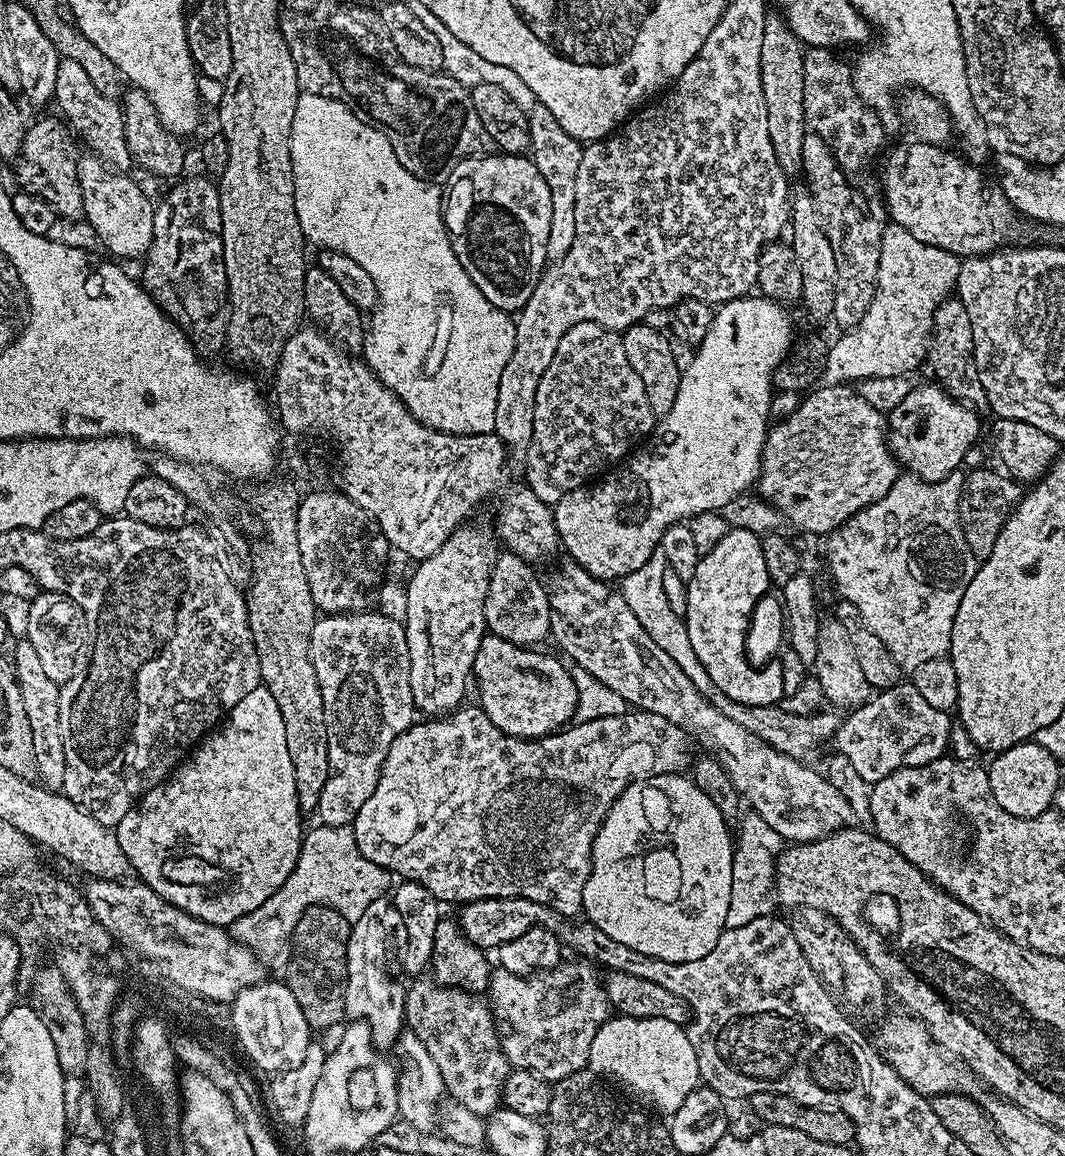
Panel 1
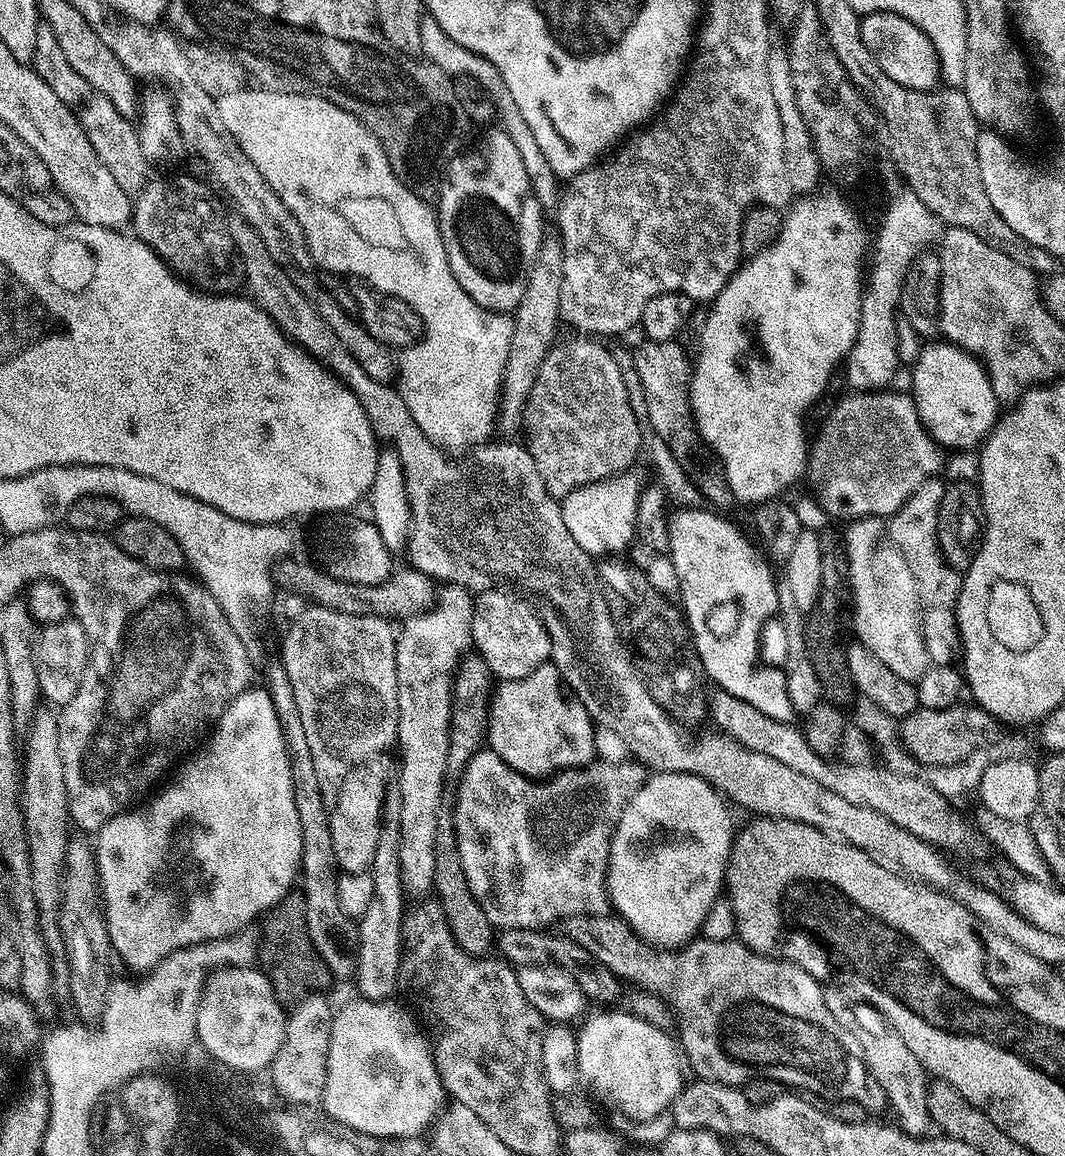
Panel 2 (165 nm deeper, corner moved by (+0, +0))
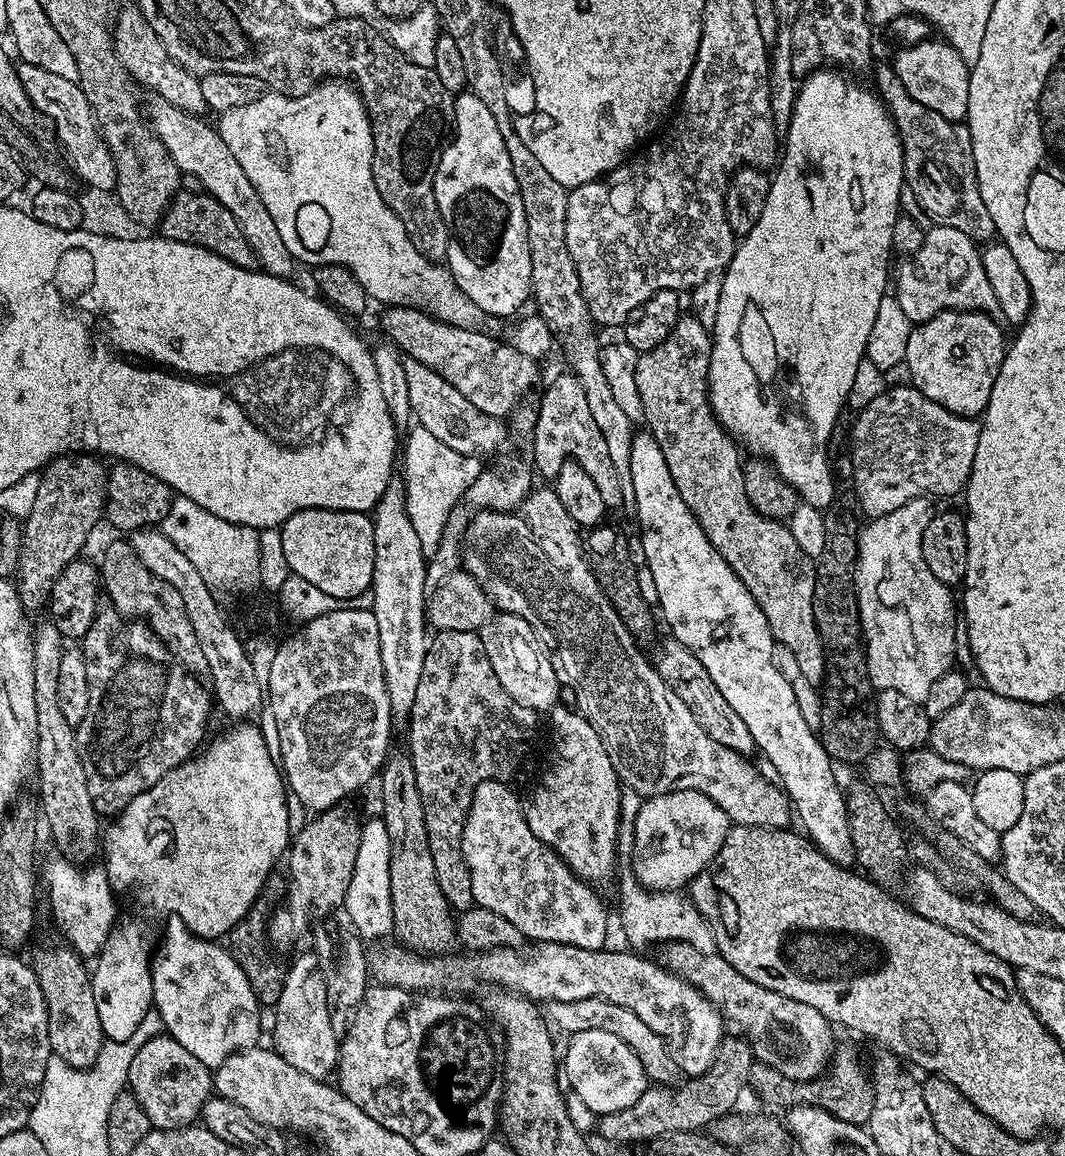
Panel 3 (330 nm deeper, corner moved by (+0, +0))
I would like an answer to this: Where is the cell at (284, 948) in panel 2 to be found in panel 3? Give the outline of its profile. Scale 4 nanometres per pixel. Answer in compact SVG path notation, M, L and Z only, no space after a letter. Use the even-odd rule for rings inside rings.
M273 874L268 877L264 889L260 891L260 896L254 902L254 906L250 906L247 914L232 927L232 931L226 937L226 944L232 957L238 962L238 966L242 966L242 974L246 974L254 994L264 1006L275 1006L278 1002L278 998L282 994L286 971L285 965L283 963L280 965L275 960L277 957L268 942L268 921L272 919L272 913L276 911L286 896L285 881L279 880L278 876Z

